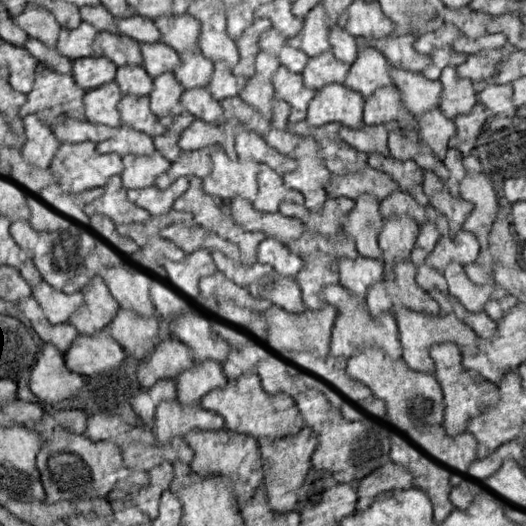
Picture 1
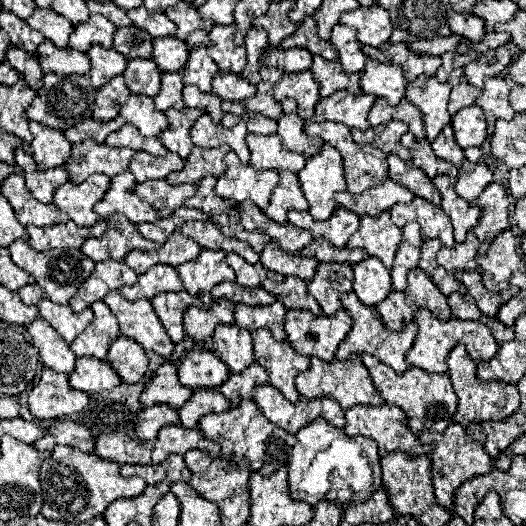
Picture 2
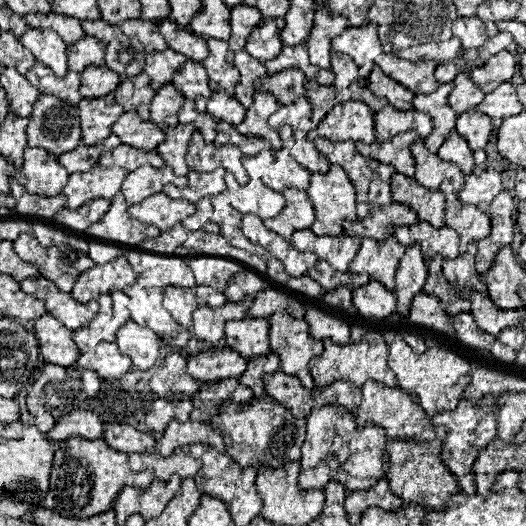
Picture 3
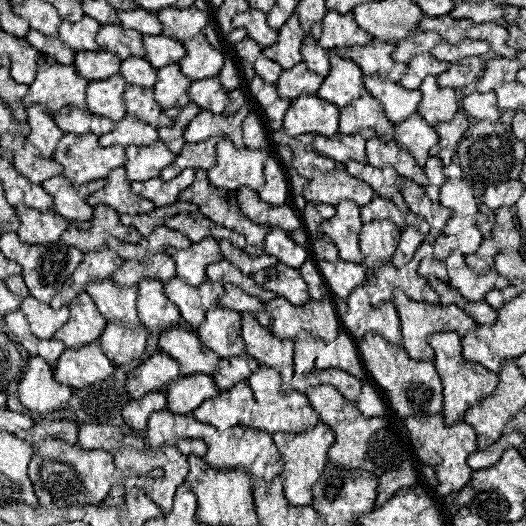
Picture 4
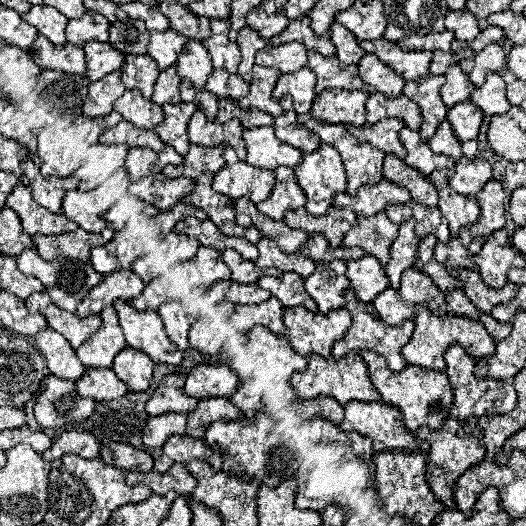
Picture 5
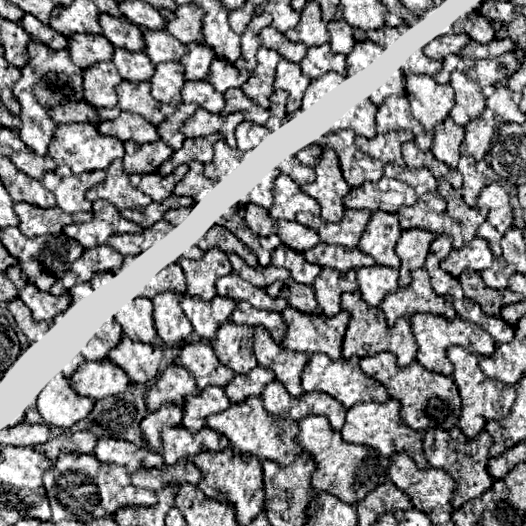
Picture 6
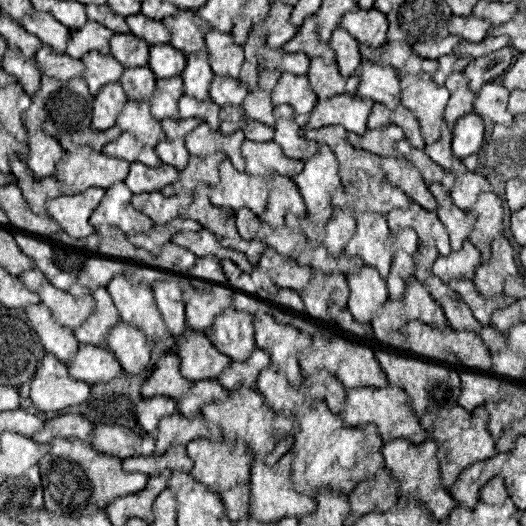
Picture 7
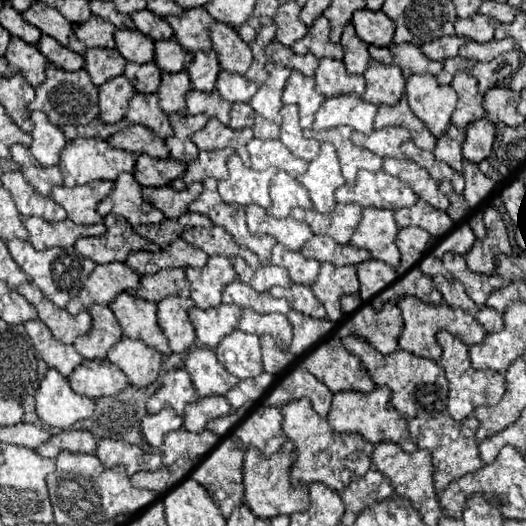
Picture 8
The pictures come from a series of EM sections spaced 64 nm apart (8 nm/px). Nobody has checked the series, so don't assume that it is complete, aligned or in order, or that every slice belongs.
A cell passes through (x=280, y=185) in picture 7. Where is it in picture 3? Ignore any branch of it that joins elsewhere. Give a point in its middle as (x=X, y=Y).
(x=300, y=213)

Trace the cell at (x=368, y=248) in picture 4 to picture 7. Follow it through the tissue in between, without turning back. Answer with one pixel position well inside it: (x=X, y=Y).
(x=406, y=244)

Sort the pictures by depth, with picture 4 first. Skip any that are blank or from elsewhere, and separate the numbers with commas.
4, 1, 6, 8, 7, 2, 5, 3

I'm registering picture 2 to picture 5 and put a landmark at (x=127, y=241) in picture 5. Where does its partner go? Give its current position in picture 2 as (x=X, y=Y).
(x=120, y=236)

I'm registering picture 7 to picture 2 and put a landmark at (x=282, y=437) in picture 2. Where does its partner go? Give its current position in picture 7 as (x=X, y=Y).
(x=285, y=428)

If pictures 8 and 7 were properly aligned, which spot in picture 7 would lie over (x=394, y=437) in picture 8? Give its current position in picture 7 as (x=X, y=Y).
(x=405, y=431)

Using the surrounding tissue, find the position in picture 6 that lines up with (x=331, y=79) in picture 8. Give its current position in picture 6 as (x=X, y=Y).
(x=318, y=64)

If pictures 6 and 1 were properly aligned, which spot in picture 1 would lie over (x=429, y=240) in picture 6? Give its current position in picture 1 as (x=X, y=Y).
(x=414, y=234)

